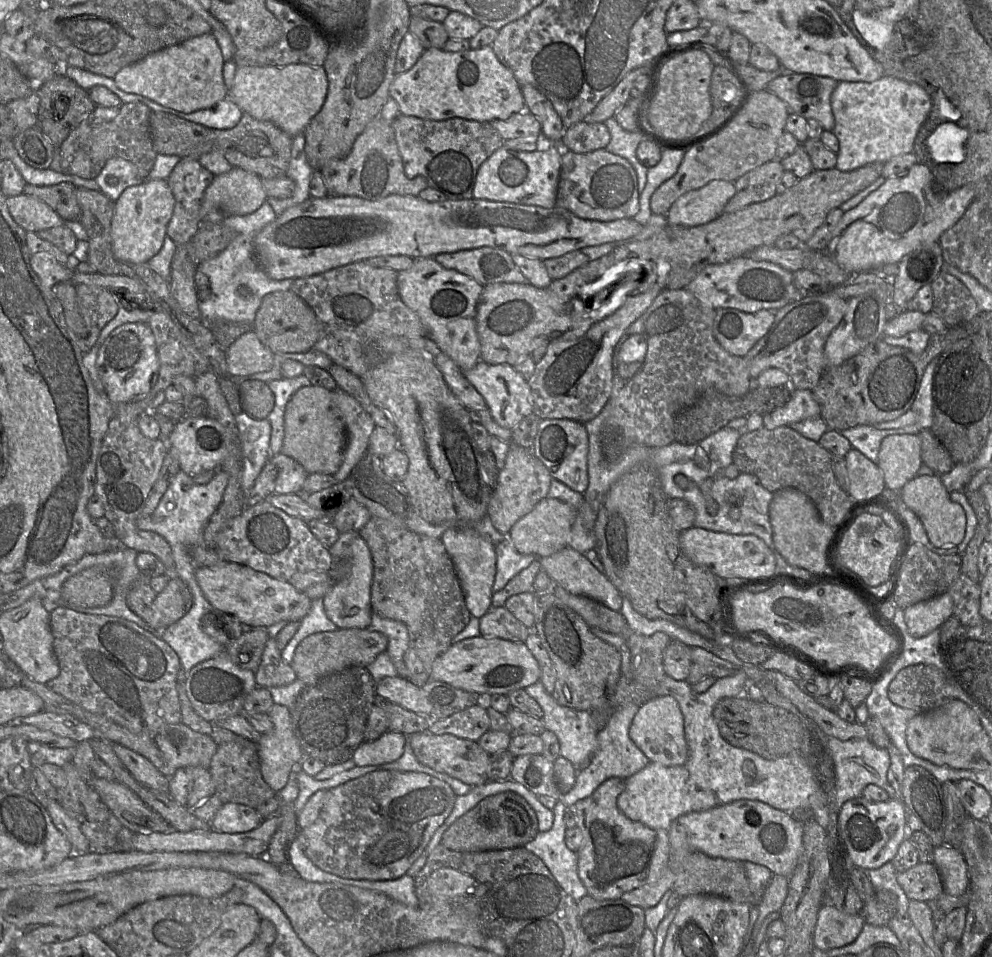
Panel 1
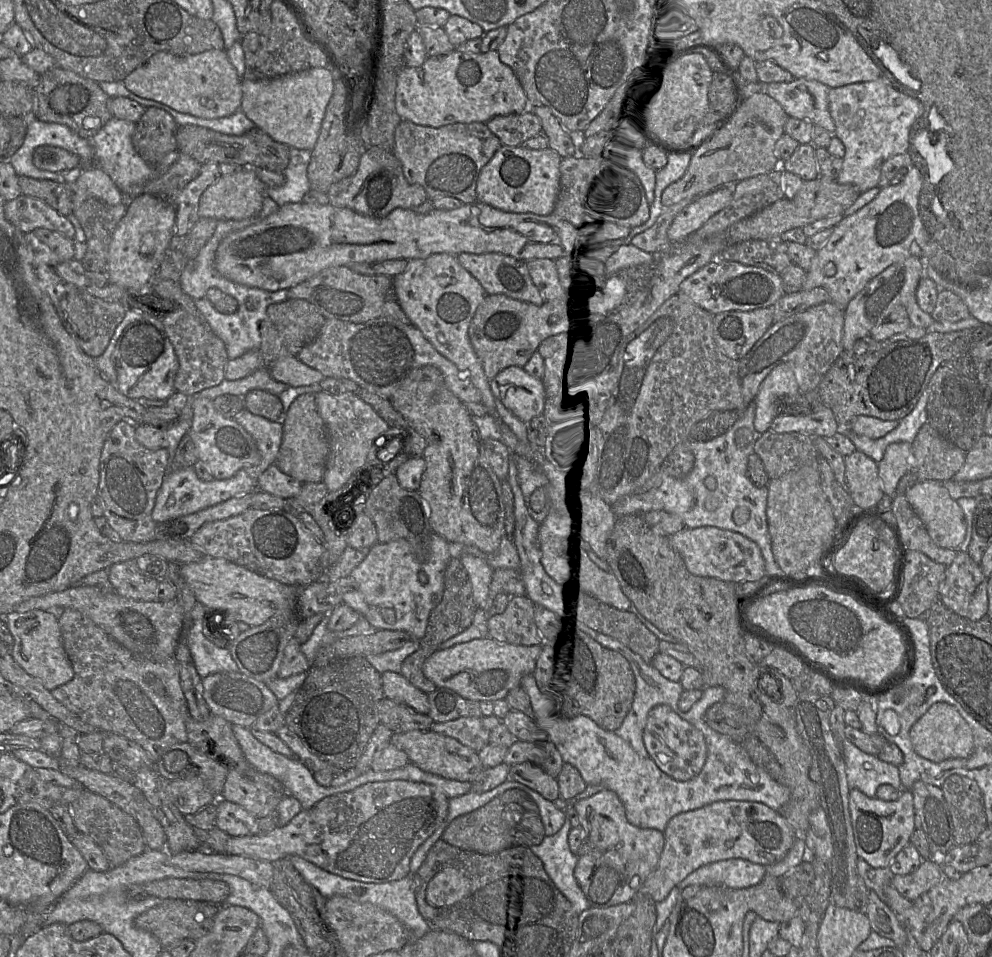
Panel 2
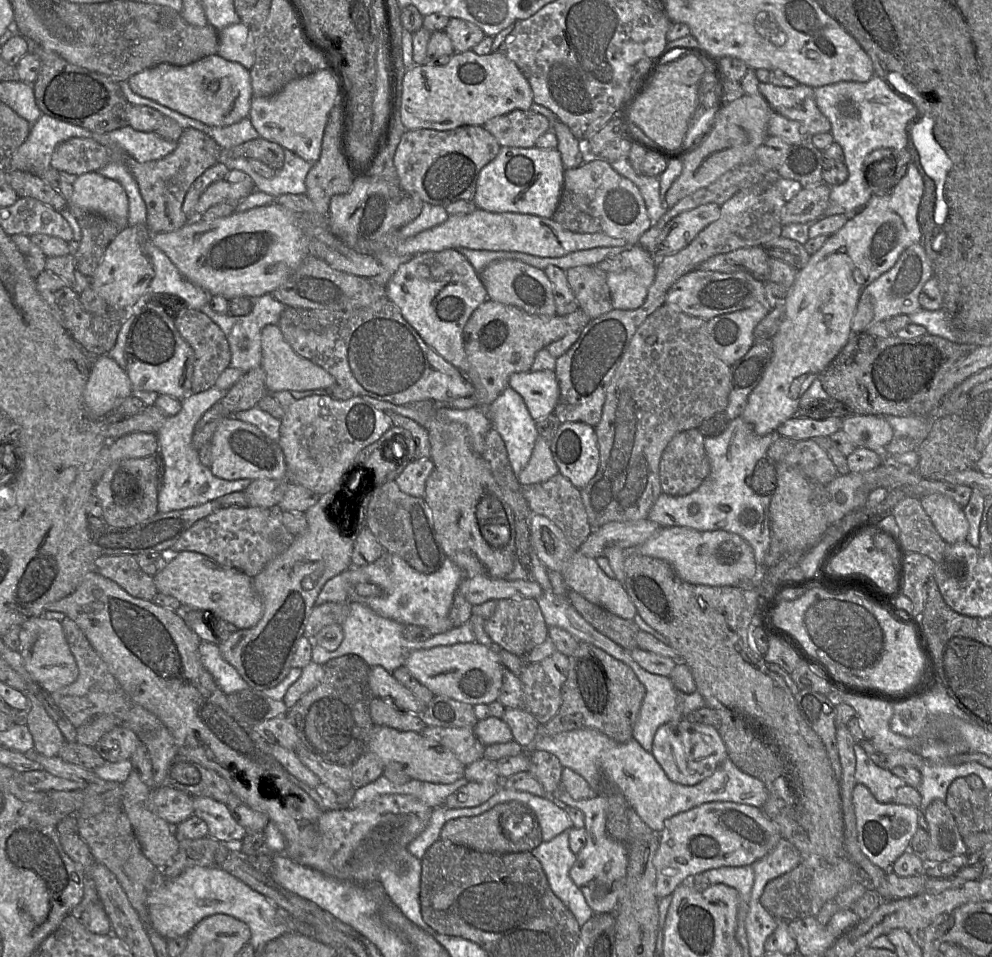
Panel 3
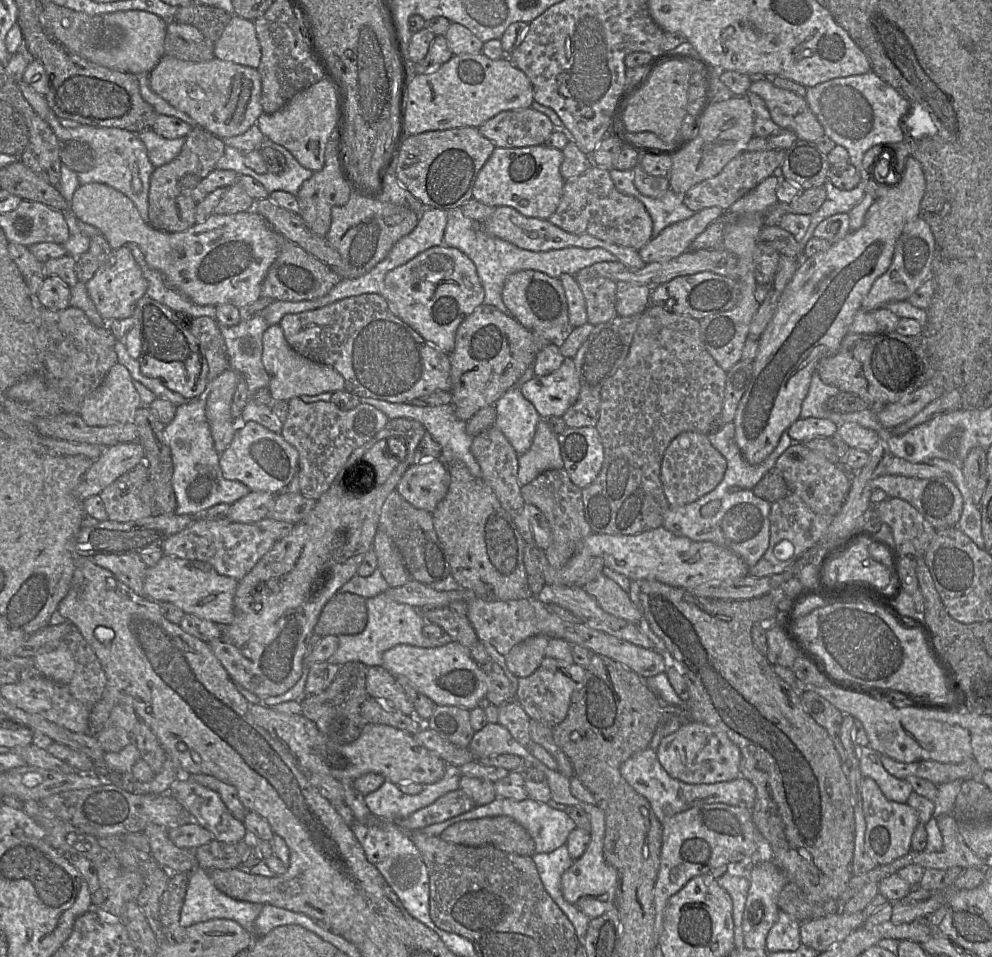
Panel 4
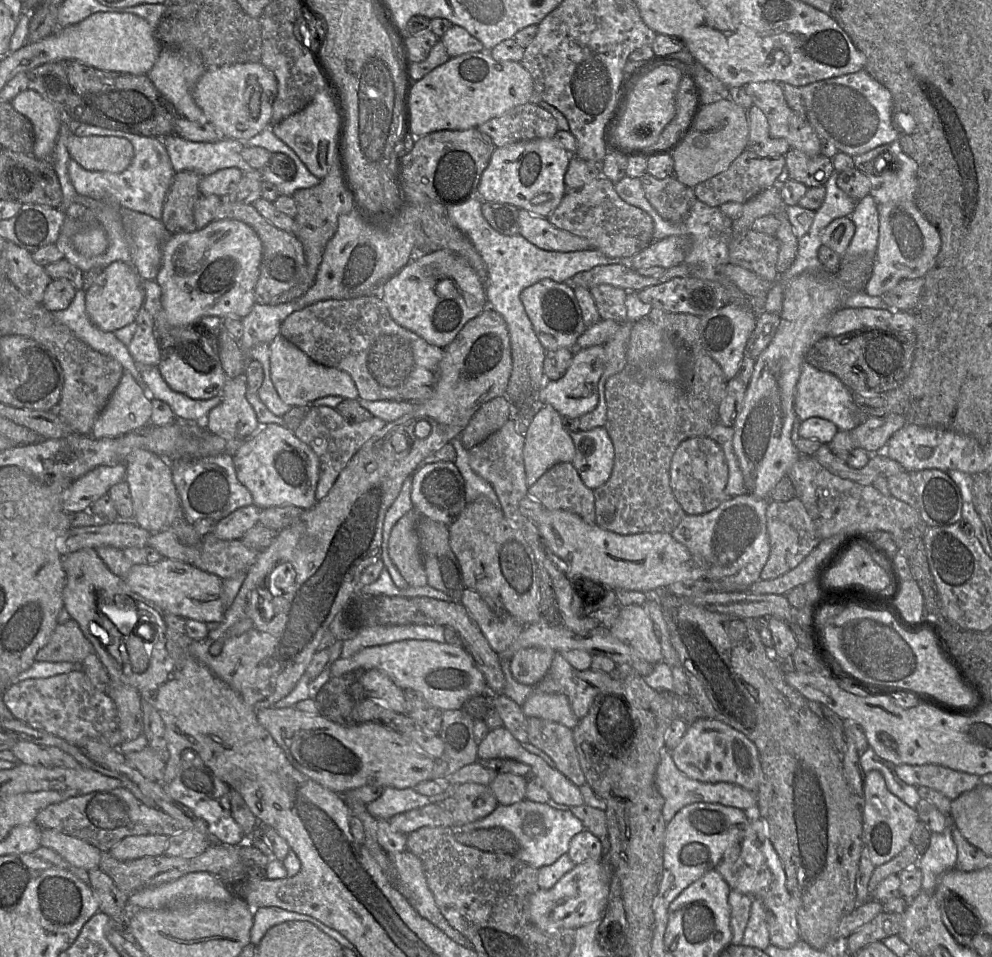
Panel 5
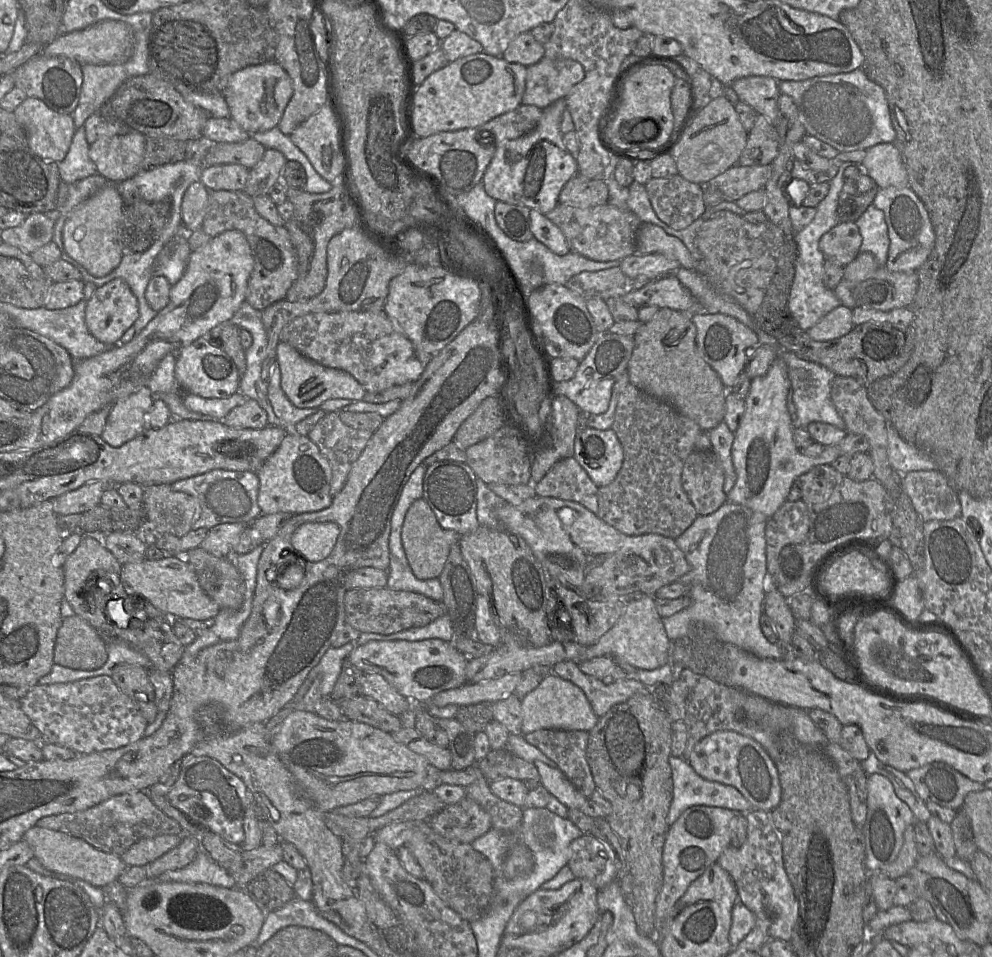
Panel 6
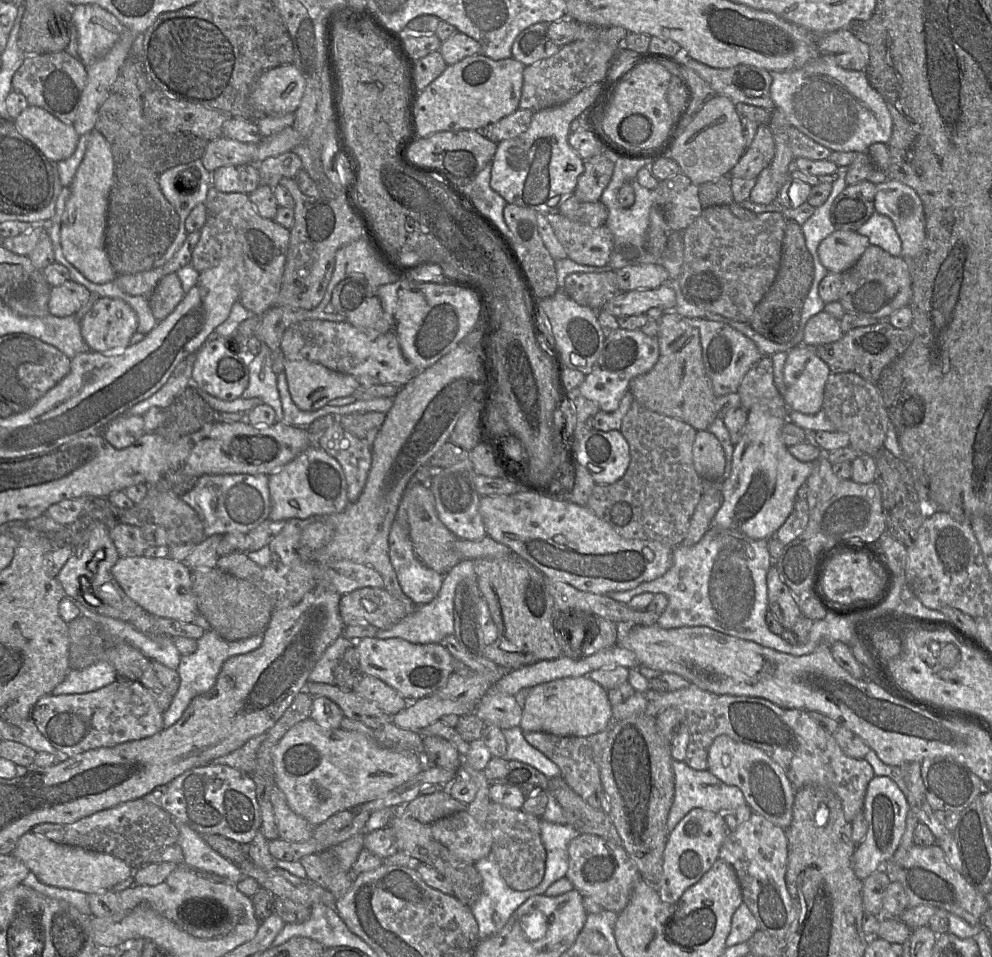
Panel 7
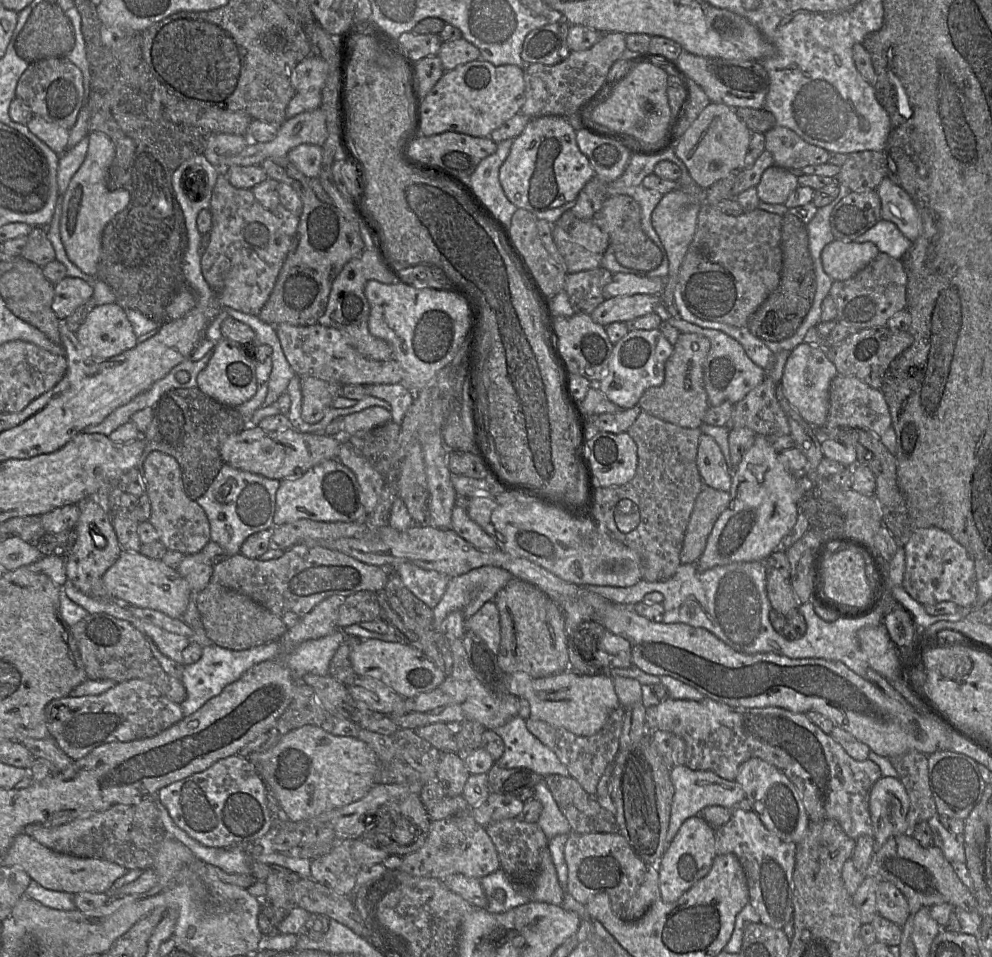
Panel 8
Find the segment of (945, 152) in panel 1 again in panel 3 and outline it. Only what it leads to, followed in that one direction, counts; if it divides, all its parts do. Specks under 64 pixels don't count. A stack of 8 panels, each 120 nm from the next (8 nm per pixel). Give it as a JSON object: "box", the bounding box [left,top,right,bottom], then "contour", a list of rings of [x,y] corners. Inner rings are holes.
{"box":[909,103,951,196],"contour":[[[915,103],[917,116],[909,128],[910,144],[916,148],[920,163],[937,187],[938,196],[943,194],[946,176],[951,169],[951,160],[932,135],[931,116],[923,116]]]}

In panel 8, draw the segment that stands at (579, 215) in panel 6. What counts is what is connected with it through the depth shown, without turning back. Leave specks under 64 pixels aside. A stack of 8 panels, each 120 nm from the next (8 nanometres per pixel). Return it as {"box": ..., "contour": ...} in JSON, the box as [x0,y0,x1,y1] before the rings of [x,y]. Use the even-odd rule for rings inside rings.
{"box":[552,225,601,273],"contour":[[[552,225],[552,237],[565,260],[567,273],[593,270],[601,267],[601,254],[590,252],[576,243],[559,226]]]}

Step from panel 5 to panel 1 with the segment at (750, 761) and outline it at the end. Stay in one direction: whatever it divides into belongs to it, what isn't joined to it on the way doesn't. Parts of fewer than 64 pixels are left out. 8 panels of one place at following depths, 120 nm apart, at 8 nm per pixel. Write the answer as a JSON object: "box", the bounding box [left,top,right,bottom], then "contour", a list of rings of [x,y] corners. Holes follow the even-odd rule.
{"box":[629,696,687,766],"contour":[[[659,696],[641,705],[629,728],[629,736],[650,762],[680,766],[687,761],[684,718],[678,702],[672,696]]]}

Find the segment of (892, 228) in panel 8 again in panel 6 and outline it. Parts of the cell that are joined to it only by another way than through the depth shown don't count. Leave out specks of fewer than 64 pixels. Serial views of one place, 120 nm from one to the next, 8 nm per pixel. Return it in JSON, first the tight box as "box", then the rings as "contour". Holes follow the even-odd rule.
{"box":[855,204,890,266],"contour":[[[871,204],[855,222],[862,236],[860,252],[872,253],[880,266],[885,266],[890,240],[884,212]]]}

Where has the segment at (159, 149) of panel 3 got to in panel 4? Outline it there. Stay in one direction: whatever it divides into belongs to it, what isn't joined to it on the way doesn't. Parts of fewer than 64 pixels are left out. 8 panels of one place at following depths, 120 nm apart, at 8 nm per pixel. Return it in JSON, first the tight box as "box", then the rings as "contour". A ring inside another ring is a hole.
{"box":[136,129,185,168],"contour":[[[151,129],[136,134],[144,143],[149,160],[155,168],[175,159],[181,152],[185,142],[185,137],[167,139],[159,136]]]}

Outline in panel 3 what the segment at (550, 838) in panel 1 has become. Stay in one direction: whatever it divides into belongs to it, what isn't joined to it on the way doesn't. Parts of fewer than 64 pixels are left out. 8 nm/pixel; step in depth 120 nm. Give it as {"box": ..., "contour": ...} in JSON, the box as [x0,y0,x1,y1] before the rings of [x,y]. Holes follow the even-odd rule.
{"box":[531,830,595,927],"contour":[[[565,830],[550,841],[543,841],[531,853],[539,860],[554,894],[573,913],[580,927],[595,914],[581,890],[570,878],[570,869],[577,854],[569,846],[569,832]]]}

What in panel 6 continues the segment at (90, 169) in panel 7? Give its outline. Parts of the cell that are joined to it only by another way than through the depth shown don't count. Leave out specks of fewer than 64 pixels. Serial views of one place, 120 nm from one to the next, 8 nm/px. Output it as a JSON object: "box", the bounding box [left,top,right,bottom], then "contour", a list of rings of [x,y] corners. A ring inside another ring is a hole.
{"box":[62,184,124,277],"contour":[[[107,184],[77,206],[67,218],[62,233],[66,253],[95,277],[103,277],[118,267],[123,255],[121,222],[124,203],[117,187]]]}

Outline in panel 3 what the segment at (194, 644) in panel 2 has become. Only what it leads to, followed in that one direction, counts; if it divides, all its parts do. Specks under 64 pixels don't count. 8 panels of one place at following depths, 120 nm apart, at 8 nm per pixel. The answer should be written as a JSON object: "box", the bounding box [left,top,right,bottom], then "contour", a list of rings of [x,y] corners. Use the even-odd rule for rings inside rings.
{"box":[199,641,250,695],"contour":[[[201,641],[199,653],[202,664],[226,695],[250,688],[236,669],[222,657],[217,645]]]}

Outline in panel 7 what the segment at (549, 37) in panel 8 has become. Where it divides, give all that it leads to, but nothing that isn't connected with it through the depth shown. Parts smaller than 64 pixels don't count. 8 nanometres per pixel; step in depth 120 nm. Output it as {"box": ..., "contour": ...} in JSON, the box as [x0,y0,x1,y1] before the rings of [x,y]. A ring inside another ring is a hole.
{"box":[511,22,560,66],"contour":[[[539,22],[519,33],[512,45],[511,57],[529,66],[557,53],[560,47],[547,36],[550,23]]]}

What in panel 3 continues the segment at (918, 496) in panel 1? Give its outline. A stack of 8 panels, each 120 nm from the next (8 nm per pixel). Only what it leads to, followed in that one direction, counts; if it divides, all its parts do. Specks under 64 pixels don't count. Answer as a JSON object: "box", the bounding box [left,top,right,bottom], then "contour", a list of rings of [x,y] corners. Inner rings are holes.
{"box":[920,494,969,544],"contour":[[[942,494],[924,496],[920,498],[920,503],[935,530],[947,544],[966,541],[969,524],[963,507]]]}

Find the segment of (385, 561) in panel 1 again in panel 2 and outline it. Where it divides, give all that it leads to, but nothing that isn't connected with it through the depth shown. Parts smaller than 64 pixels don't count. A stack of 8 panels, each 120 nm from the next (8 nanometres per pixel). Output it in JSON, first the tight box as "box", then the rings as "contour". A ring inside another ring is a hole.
{"box":[400,557,476,694],"contour":[[[451,557],[444,573],[442,598],[430,612],[425,635],[419,640],[418,649],[402,662],[400,674],[424,693],[429,694],[434,691],[437,686],[423,674],[424,661],[438,650],[441,643],[464,631],[471,624],[476,610],[468,574],[460,560]]]}

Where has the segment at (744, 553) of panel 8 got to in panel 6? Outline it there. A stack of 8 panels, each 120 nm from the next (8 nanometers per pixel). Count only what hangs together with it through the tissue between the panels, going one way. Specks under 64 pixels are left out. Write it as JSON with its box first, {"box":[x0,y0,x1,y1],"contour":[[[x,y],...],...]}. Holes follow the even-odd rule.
{"box":[727,356,842,517],"contour":[[[778,356],[767,373],[751,380],[745,398],[745,413],[735,432],[732,459],[737,480],[727,494],[727,501],[771,517],[787,501],[795,479],[813,467],[831,464],[842,455],[840,445],[825,446],[817,457],[804,455],[794,442],[794,426],[787,406],[790,378],[785,360]]]}

